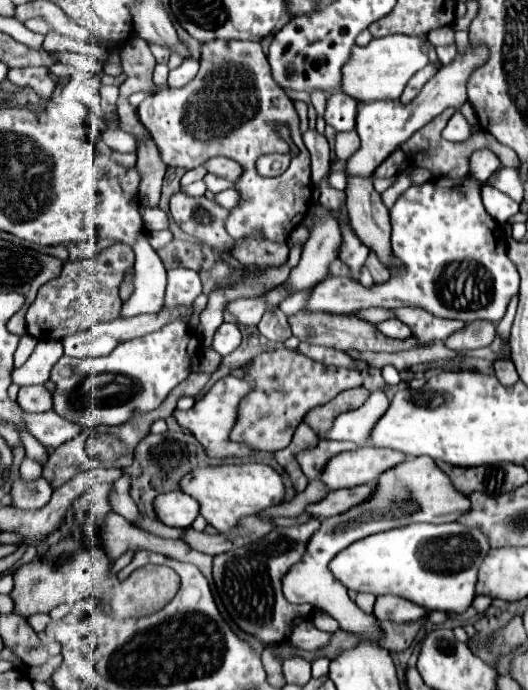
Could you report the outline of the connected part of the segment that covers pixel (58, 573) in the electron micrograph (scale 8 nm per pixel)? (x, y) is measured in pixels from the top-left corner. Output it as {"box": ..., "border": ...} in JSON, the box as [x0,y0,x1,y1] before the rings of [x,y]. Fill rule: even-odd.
{"box":[11,531,179,619],"border":[[[81,531],[67,533],[59,543],[51,545],[41,559],[25,563],[13,573],[15,587],[11,599],[15,601],[15,613],[29,617],[33,613],[49,613],[61,603],[73,605],[81,599],[97,597],[101,599],[97,609],[103,615],[113,615],[113,619],[145,617],[163,609],[179,591],[179,575],[165,565],[147,564],[123,581],[117,575],[111,575],[111,567],[113,559],[105,555],[99,539],[89,543]]]}

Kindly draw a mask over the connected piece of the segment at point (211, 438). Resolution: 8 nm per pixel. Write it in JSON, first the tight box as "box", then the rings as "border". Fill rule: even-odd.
{"box":[175,377,255,459],"border":[[[223,377],[219,379],[189,411],[175,411],[175,419],[179,421],[179,425],[187,431],[191,431],[195,435],[195,439],[201,443],[201,447],[205,449],[205,453],[209,457],[215,459],[227,459],[227,457],[249,457],[251,453],[255,453],[255,449],[251,449],[249,445],[241,445],[241,443],[229,443],[229,433],[237,423],[237,407],[241,403],[241,399],[253,389],[251,383],[237,379],[237,377]]]}

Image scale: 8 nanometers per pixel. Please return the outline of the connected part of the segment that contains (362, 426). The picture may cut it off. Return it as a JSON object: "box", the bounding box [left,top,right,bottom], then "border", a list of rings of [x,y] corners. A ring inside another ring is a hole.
{"box":[323,391,387,445],"border":[[[371,391],[369,399],[361,407],[357,407],[355,411],[341,413],[333,421],[333,427],[323,435],[323,439],[329,437],[331,441],[355,441],[363,445],[363,441],[367,441],[369,431],[373,429],[377,419],[387,411],[387,407],[387,395],[383,391]]]}

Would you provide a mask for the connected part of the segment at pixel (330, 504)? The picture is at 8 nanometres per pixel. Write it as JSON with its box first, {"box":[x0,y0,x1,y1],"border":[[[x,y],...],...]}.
{"box":[307,483,375,519],"border":[[[375,483],[353,487],[353,489],[337,489],[337,491],[331,491],[323,501],[309,505],[307,513],[317,519],[341,515],[349,511],[349,507],[355,507],[361,501],[369,501],[369,495],[373,495],[373,491],[375,491]]]}

